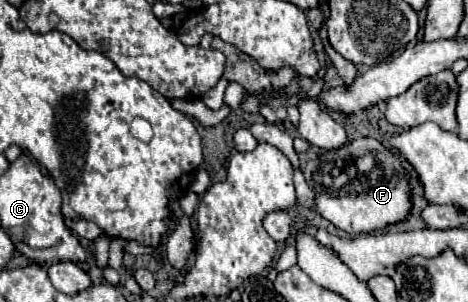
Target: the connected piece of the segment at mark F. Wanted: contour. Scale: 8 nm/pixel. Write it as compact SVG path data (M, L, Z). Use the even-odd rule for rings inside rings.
M359 137L341 149L317 149L317 155L305 163L303 175L317 195L317 213L349 235L373 233L387 225L401 223L411 215L409 173L403 169L401 157L375 139ZM367 153L373 153L379 163L371 171L361 171L359 161Z

